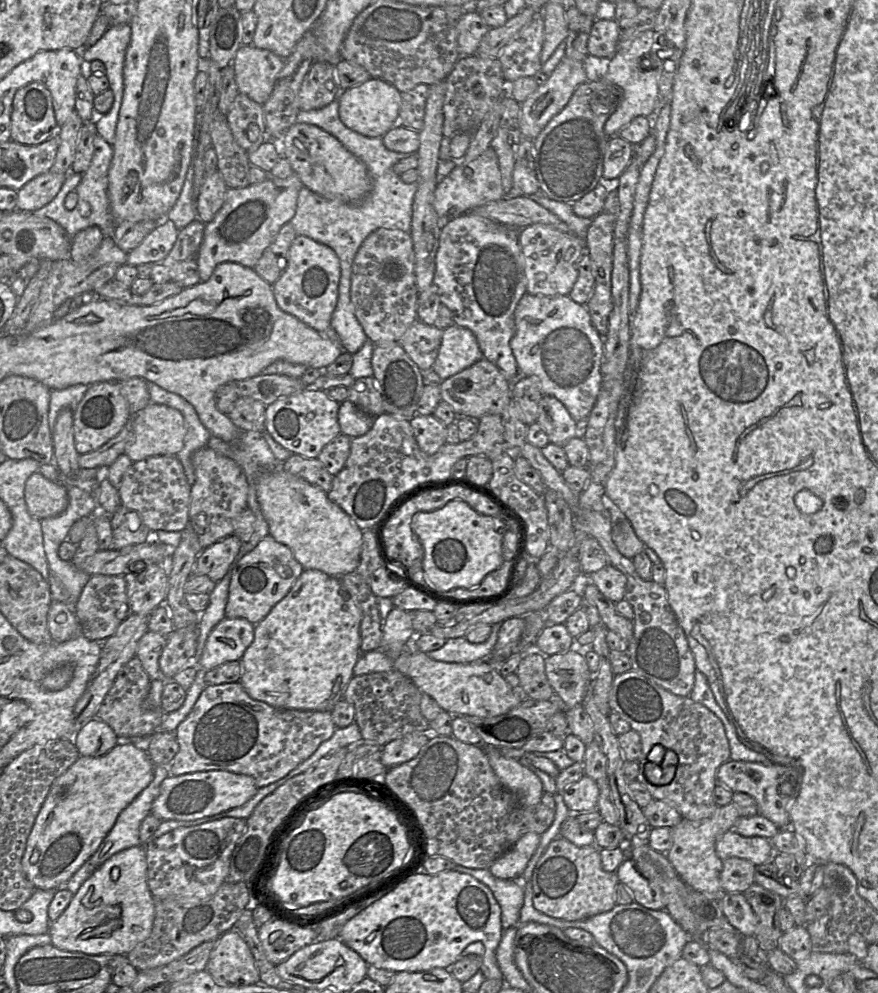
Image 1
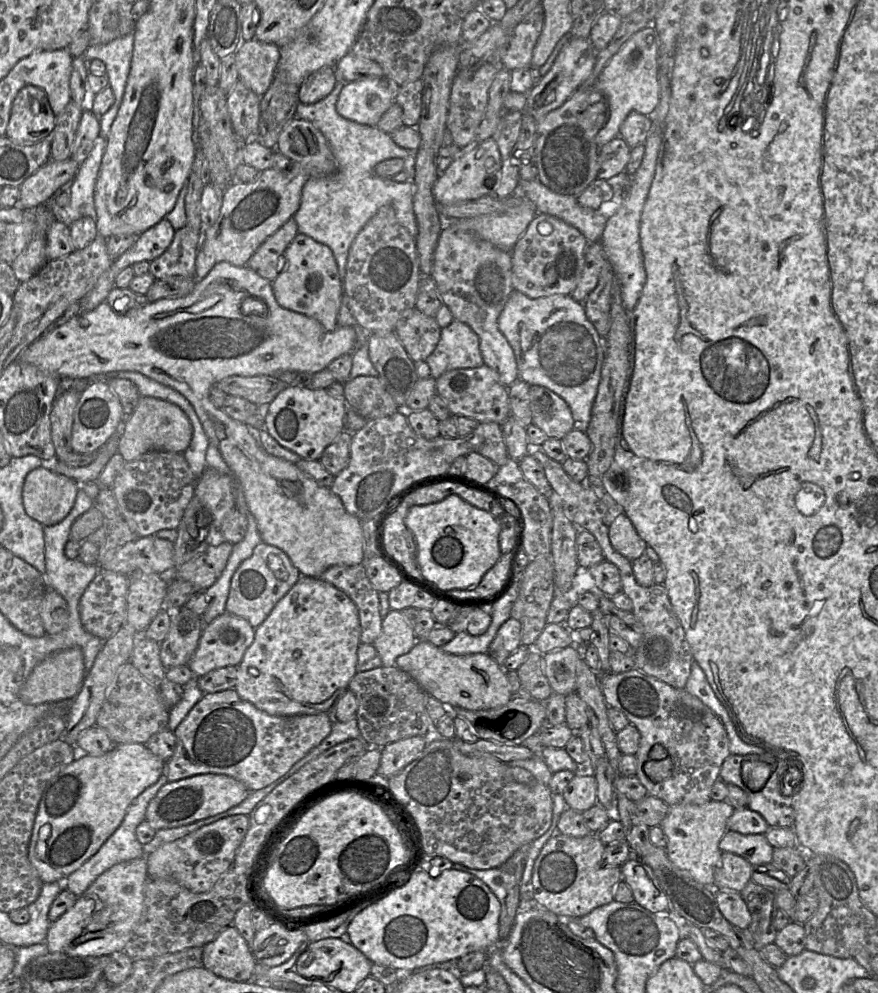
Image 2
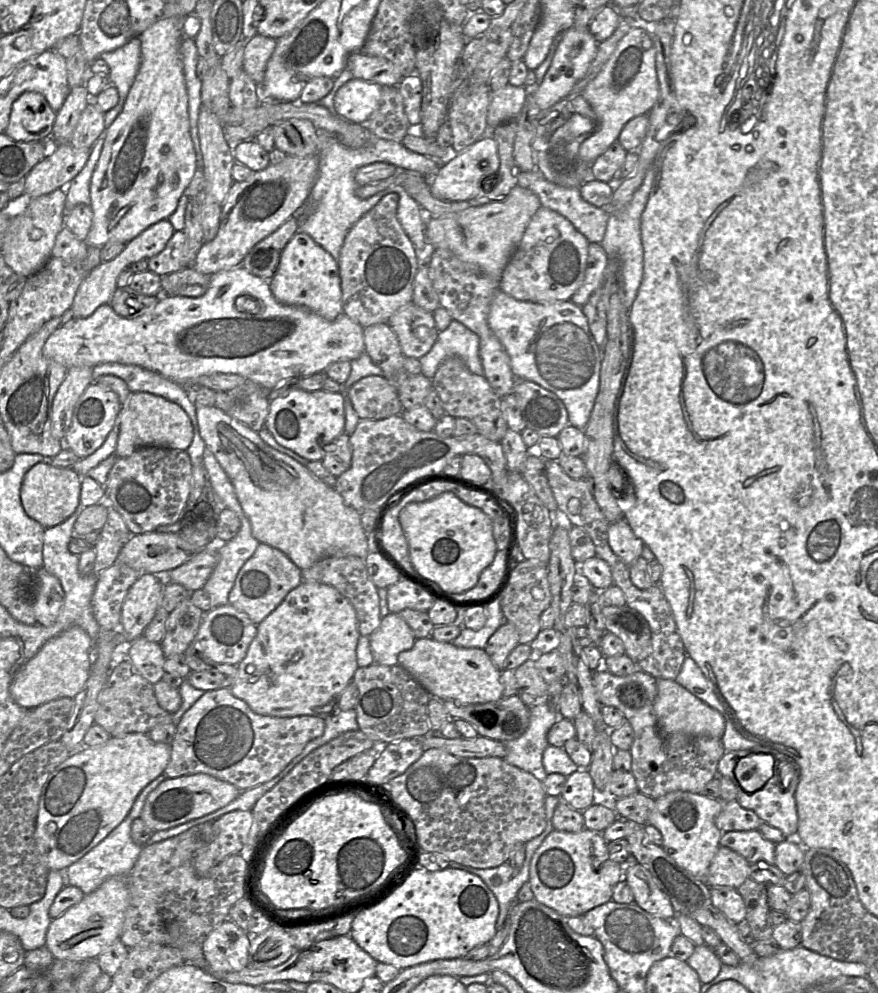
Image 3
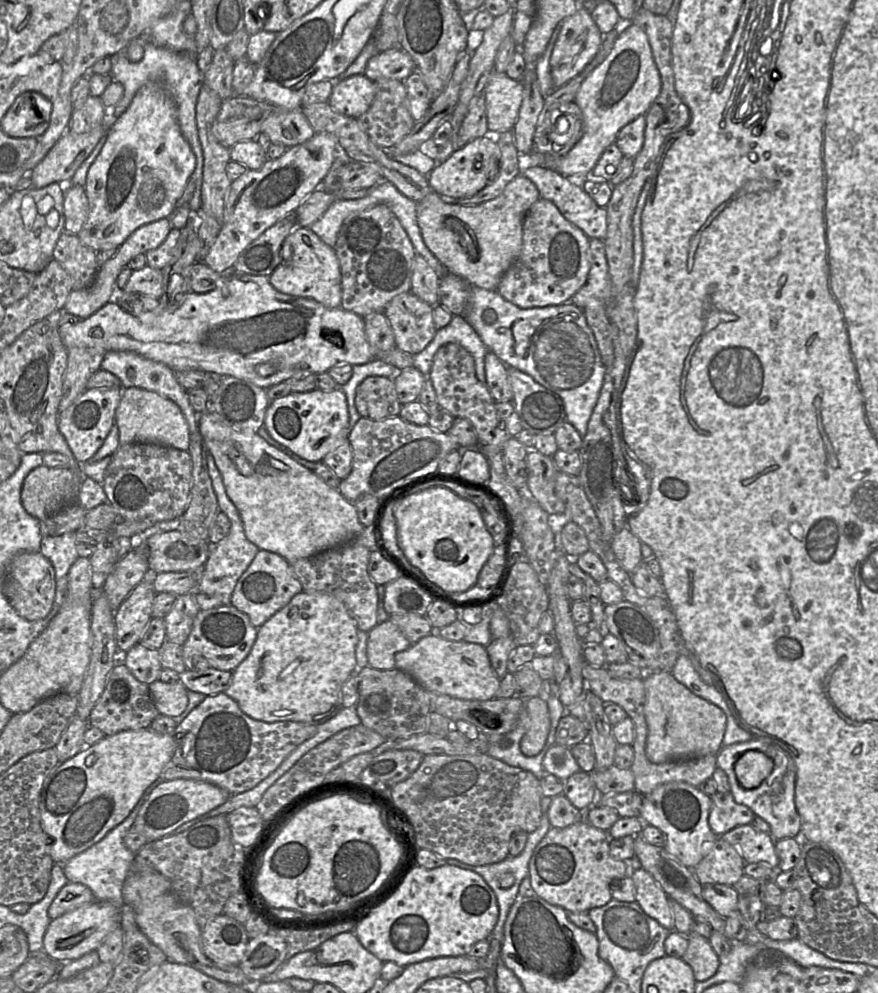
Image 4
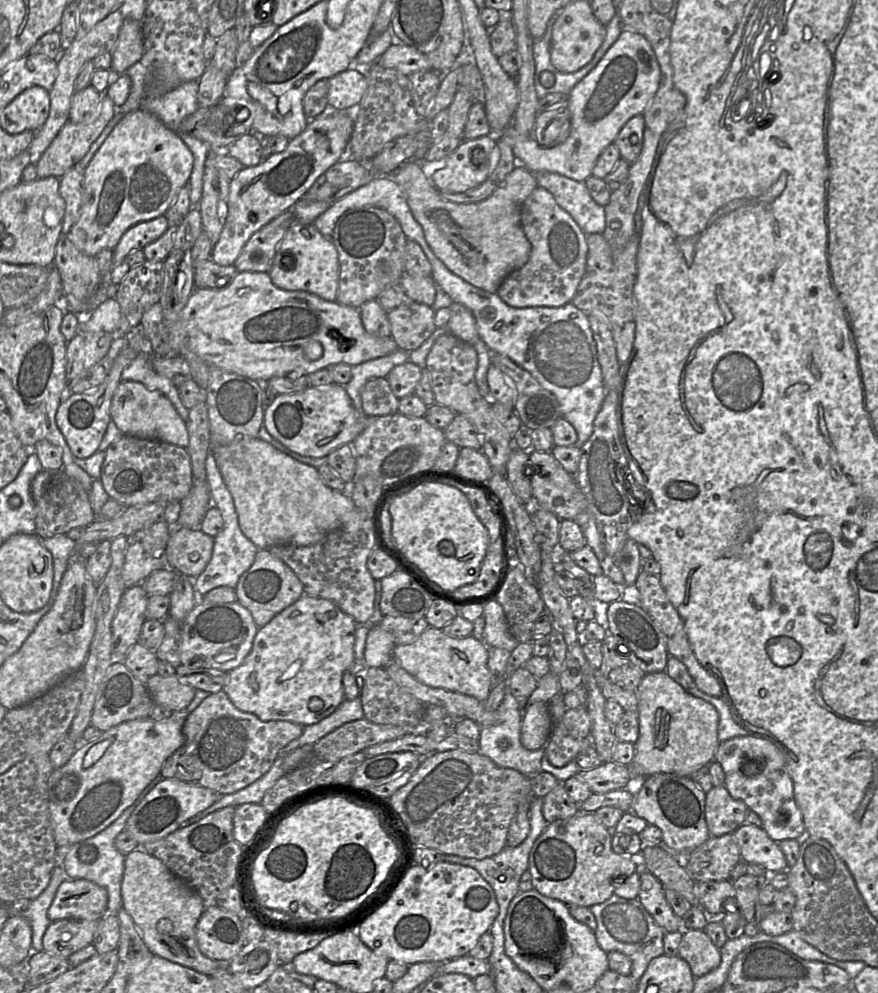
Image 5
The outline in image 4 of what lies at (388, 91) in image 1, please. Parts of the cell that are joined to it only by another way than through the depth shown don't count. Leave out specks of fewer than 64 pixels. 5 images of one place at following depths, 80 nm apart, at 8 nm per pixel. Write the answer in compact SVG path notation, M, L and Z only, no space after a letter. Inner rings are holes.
M364 74L334 82L328 103L341 114L358 119L370 107L376 94L376 83Z

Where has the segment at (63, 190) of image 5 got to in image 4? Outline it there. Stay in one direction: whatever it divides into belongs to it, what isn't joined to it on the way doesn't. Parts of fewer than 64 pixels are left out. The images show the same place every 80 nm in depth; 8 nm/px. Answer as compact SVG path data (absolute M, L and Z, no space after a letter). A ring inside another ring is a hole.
M69 183L64 193L64 231L77 235L87 219L88 209L84 186Z

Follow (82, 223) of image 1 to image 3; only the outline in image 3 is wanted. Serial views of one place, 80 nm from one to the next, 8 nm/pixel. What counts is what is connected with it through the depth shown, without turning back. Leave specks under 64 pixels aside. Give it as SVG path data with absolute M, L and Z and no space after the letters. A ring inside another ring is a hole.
M106 129L101 133L90 149L89 157L80 172L67 186L65 207L66 211L79 204L90 206L90 182L95 166L105 141Z

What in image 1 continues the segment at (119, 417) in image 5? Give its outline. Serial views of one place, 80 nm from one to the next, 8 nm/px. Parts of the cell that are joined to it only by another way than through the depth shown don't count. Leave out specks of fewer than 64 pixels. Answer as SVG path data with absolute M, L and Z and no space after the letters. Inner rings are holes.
M149 403L133 417L133 433L125 454L132 462L139 462L153 456L176 456L184 446L185 435L185 420L178 410Z

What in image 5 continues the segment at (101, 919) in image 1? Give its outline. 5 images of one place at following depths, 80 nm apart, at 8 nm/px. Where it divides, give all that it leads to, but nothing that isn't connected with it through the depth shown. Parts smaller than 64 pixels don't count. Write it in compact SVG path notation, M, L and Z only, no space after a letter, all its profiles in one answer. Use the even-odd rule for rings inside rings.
M64 919L51 922L43 936L43 951L68 958L92 944L98 921Z

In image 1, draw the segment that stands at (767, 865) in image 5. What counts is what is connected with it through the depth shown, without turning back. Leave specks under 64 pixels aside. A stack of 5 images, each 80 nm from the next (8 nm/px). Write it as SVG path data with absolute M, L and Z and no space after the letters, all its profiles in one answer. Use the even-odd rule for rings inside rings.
M729 830L718 838L715 851L721 860L737 857L755 866L769 862L775 854L771 840L760 836L745 837L735 830Z

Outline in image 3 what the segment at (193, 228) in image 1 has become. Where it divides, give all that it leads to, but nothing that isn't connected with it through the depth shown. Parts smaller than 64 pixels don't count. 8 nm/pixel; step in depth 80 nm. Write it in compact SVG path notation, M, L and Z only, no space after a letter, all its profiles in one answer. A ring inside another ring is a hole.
M175 230L165 248L148 259L148 270L162 277L181 271L192 264L192 252L186 234L183 230Z

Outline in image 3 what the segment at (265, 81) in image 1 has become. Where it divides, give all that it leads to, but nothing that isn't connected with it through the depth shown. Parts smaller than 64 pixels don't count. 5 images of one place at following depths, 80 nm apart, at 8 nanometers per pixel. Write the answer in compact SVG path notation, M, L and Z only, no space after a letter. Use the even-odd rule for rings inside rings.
M255 34L245 43L242 70L258 86L264 80L266 65L275 47L275 39L259 34Z

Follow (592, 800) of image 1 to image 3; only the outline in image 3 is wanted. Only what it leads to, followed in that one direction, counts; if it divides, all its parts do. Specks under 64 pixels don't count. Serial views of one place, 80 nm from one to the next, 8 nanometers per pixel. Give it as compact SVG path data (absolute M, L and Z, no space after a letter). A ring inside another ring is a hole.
M578 770L567 777L560 798L571 808L583 812L601 796L594 787L590 773Z

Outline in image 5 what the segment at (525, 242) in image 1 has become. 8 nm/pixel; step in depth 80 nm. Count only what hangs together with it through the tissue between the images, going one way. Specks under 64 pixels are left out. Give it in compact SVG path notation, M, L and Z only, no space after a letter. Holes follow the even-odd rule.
M540 186L523 202L520 222L531 244L531 253L524 266L503 280L497 290L498 296L515 308L560 307L570 303L586 269L587 234L557 204L553 195Z

